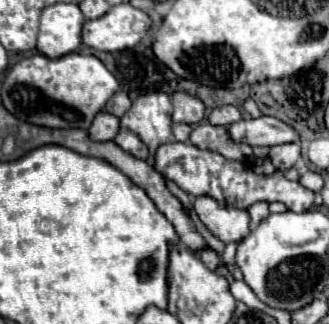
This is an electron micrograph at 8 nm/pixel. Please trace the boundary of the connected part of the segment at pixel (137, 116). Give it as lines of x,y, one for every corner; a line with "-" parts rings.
163,92
139,96
121,118
121,128
137,134
149,148
147,162
154,166
157,146
171,140
171,100

